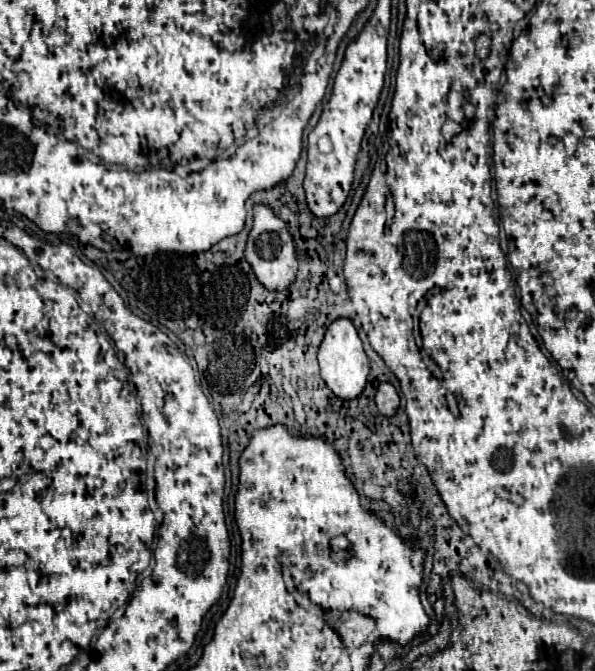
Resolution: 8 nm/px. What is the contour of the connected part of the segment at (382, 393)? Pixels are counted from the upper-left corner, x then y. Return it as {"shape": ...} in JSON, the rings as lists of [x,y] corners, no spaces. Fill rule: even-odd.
{"shape":[[[382,382],[378,386],[378,392],[376,392],[376,406],[378,410],[384,414],[384,416],[394,416],[396,410],[398,410],[398,404],[400,404],[400,396],[396,392],[396,388],[388,382]]]}

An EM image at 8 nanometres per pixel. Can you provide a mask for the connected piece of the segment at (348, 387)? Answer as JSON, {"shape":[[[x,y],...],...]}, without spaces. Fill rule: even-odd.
{"shape":[[[338,318],[328,326],[326,336],[324,336],[324,340],[320,344],[320,350],[318,350],[318,362],[320,362],[324,382],[328,384],[328,388],[338,398],[352,400],[358,394],[362,394],[362,390],[366,388],[368,372],[370,372],[370,360],[364,352],[362,340],[360,340],[360,336],[358,336],[350,318]]]}

